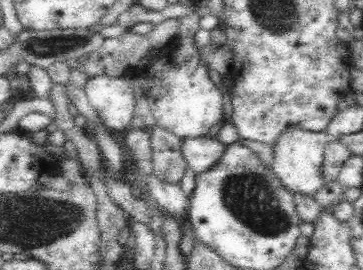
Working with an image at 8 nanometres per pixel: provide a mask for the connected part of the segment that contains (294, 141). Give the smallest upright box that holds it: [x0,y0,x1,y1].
[272,129,329,196]

